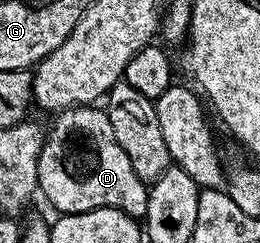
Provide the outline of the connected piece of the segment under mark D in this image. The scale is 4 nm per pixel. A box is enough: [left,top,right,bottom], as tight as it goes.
[38,105,149,219]

